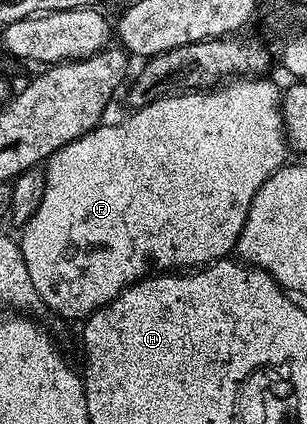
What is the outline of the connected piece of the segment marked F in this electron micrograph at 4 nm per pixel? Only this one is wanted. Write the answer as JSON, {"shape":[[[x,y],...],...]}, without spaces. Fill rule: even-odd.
{"shape":[[[263,76],[232,79],[223,87],[185,91],[171,97],[163,97],[146,107],[129,112],[129,117],[117,125],[100,124],[98,128],[82,135],[82,139],[66,143],[66,147],[62,147],[48,158],[42,203],[27,225],[23,226],[21,233],[24,234],[19,234],[18,244],[26,259],[26,271],[30,271],[30,283],[34,283],[34,291],[38,291],[45,306],[48,304],[60,316],[57,318],[87,319],[95,309],[108,305],[122,290],[129,289],[143,277],[161,271],[191,271],[197,267],[211,265],[214,261],[223,261],[235,250],[242,235],[242,227],[246,223],[246,215],[250,211],[250,203],[254,195],[258,195],[258,187],[262,187],[262,183],[266,183],[270,174],[285,164],[287,157],[284,156],[290,153],[284,132],[281,86],[264,80],[268,79]]]}

